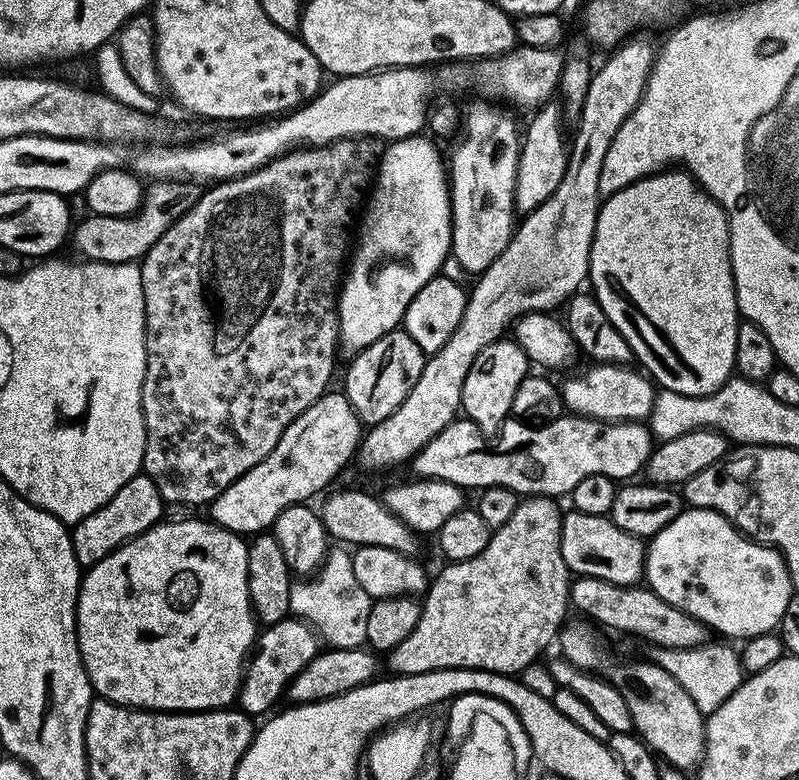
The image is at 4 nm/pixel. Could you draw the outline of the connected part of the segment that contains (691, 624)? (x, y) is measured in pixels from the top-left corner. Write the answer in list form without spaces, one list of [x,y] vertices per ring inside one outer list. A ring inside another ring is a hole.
[[[581,576],[572,584],[570,604],[575,611],[576,608],[580,611],[577,613],[581,617],[595,622],[601,629],[613,628],[614,631],[625,632],[628,636],[638,636],[657,644],[657,649],[660,650],[690,652],[705,647],[710,640],[709,625],[703,619],[695,620],[691,611],[683,612],[670,606],[670,602],[658,598],[658,594],[647,586],[623,588],[610,582],[602,582],[598,578]]]

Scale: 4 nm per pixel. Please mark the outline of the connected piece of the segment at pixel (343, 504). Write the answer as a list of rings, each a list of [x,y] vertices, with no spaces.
[[[340,492],[329,495],[324,506],[322,519],[329,537],[340,542],[370,548],[394,549],[404,556],[415,557],[420,544],[417,533],[405,525],[381,499],[374,499],[364,492]]]

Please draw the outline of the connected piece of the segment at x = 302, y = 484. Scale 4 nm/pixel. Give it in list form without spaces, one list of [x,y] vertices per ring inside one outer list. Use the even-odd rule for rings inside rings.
[[[329,391],[282,434],[277,449],[268,458],[211,503],[211,519],[228,532],[245,538],[267,533],[288,508],[307,505],[319,492],[327,493],[327,488],[343,474],[344,467],[357,459],[365,435],[366,425],[345,393]]]

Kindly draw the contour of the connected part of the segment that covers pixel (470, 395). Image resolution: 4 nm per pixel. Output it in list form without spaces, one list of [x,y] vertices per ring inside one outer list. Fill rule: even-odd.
[[[514,340],[491,344],[474,362],[463,387],[462,410],[467,419],[475,421],[485,437],[497,437],[505,421],[511,417],[514,398],[521,382],[528,378],[531,366],[530,359]]]

